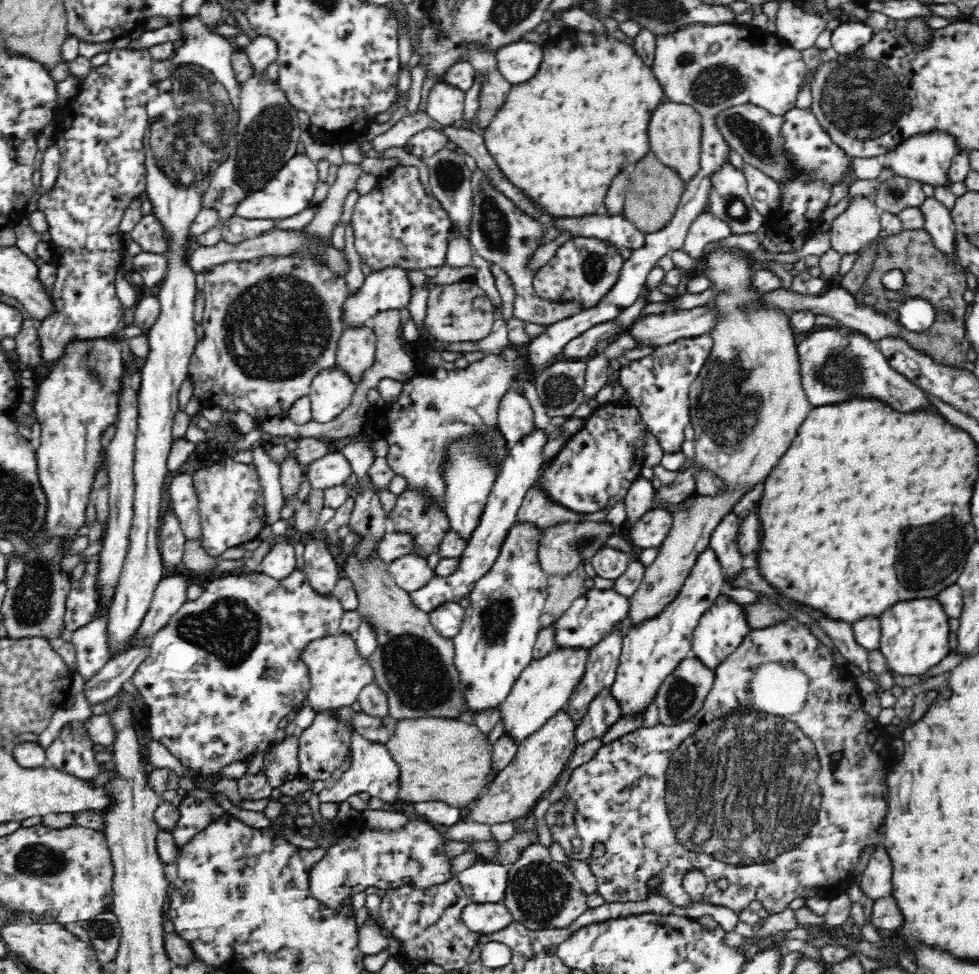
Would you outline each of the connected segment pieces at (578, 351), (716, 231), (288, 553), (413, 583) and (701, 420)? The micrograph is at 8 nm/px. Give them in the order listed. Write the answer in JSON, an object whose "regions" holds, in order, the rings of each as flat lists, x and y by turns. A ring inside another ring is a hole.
{"regions":[[[599,322,592,328,588,328,586,332,572,338,564,348,560,351,560,354,556,361,581,361,584,358,592,356,594,353,600,350,600,345,607,343,607,339,610,341,611,337,615,337,620,333,612,322]],[[704,212,692,222,682,249,691,258,699,261,702,250,708,243,720,241,733,234,732,226,728,222,717,218,712,212]],[[277,541,261,561,258,571,268,576,283,579,296,566,294,547,289,542]],[[405,554,389,562,390,574,400,588,411,591,424,586,435,574,420,554]],[[729,248,718,249,714,254,711,254,707,260,708,264,706,265,706,271,710,272,706,272,705,276,711,279,712,282,714,282,713,285,716,285,716,287,724,287,724,289,726,289,726,294,724,294,724,296,718,296,716,300,712,300,712,302,708,305,715,305,718,303,718,305,720,305,720,309,724,311,724,319,720,320,721,324,711,333,714,340,714,349,712,349,712,354,710,354,708,362,706,362,706,365,704,365,704,368,702,368,700,374,696,377,696,380,690,385,689,388,689,401,691,406,690,418,695,432,695,438,692,441,694,446,694,463,682,474,676,475,676,478,672,480,672,482,668,482,668,484,661,484,659,489,656,488,649,504,650,509,659,509,662,504,680,504,680,507,674,508,674,510,670,513,672,524,669,526,669,529,665,534,664,540,660,543,660,546,656,547,658,553,655,556,655,560,650,566,644,569,643,577,641,578,636,592,633,592,632,596,630,596,629,613,632,624,636,624,642,619,658,614,658,612,660,612,680,592,680,589,690,577,692,569,695,568,700,554,704,554,704,552,708,550,710,540,714,530,716,530,716,526,718,526,720,522,726,518,726,516,730,516,730,514,734,514,734,512,736,512,734,508,740,504,740,500,742,500,742,498,744,498,750,490,754,490,754,486,762,484,764,480,767,480,767,478,770,477,770,474,774,472,774,468,776,468,776,466,780,464,780,460,784,458,784,454,788,452,788,448,792,446,794,438,798,436,798,428,804,424,804,420,806,420,806,418,808,418,808,414,812,412,812,406,810,406,810,402,808,402,808,398,806,394,804,394,804,389,801,385,799,364,797,364,794,344,795,339,793,330,790,327,789,320,787,319,788,316,780,314,779,312,773,312,773,310,755,310,755,308,748,308,748,310,745,310,745,308,743,308,746,301,749,301,752,297,755,297,758,294,758,292,752,292,749,288,747,288,747,278,757,269,758,266,738,254,733,254,732,251,733,250],[696,464,704,464,704,467,708,467,709,470,713,471,713,474,720,479,720,483,722,483,721,491,718,491,713,495,703,495,695,492,696,486,694,486,694,466,696,466]]]}

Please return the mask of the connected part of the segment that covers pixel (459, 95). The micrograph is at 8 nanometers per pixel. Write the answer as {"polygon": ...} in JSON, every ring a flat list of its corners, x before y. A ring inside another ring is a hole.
{"polygon":[[439,80,428,92,426,108,439,123,454,123,466,114,466,91,458,85]]}

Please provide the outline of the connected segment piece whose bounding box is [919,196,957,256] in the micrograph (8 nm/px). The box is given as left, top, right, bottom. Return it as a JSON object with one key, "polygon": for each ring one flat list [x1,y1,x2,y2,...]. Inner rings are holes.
{"polygon":[[926,196,919,210,924,219,923,228,934,238,936,247,954,256,951,248,957,229,946,204,940,202,935,196]]}

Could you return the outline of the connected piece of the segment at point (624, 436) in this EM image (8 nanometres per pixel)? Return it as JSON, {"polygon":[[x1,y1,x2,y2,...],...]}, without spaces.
{"polygon":[[615,404,598,406,585,418,582,430,576,436,572,436,560,452,543,466,535,488,553,504,574,513,583,513,585,516,592,515,607,506,612,508,614,502,624,498,628,487,645,470,644,451,642,451,645,445,642,431,644,426,635,408,620,407]]}

